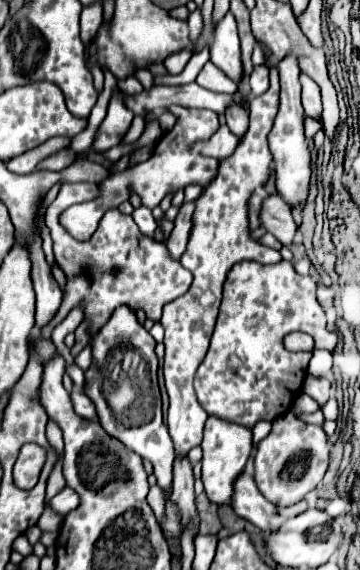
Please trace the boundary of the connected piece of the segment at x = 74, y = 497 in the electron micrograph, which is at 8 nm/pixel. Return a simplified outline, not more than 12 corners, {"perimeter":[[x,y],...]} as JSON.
{"perimeter":[[70,486],[48,502],[56,514],[68,514],[80,504]]}

